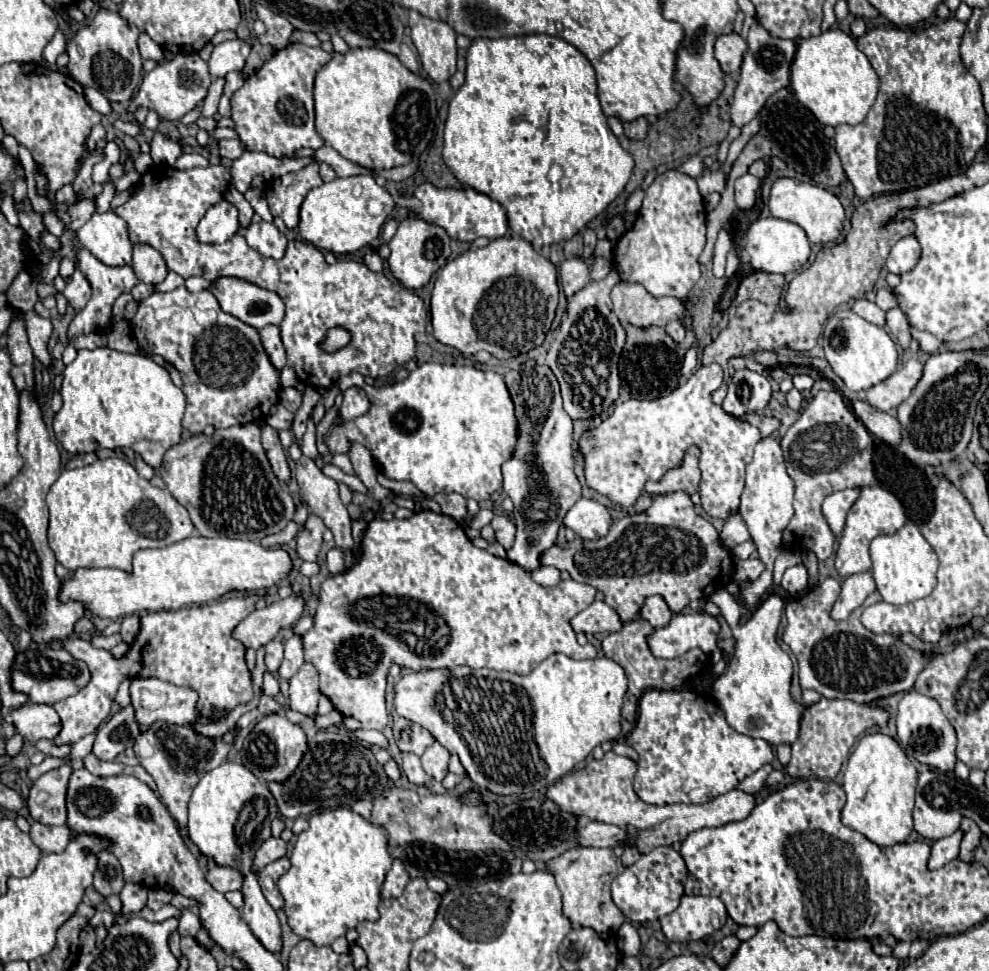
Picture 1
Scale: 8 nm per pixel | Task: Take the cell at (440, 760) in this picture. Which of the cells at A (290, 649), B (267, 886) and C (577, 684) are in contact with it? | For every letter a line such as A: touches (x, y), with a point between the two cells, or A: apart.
A: apart
B: apart
C: touches (444, 747)

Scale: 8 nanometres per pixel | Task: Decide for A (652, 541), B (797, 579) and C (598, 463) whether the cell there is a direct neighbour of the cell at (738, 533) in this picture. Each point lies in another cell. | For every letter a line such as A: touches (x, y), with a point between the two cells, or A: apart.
A: touches (722, 543)
B: apart
C: touches (729, 515)

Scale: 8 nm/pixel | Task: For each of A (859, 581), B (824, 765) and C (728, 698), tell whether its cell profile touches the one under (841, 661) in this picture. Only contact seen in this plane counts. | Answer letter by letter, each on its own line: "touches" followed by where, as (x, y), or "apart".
A: touches (835, 602)
B: touches (848, 699)
C: touches (793, 659)

